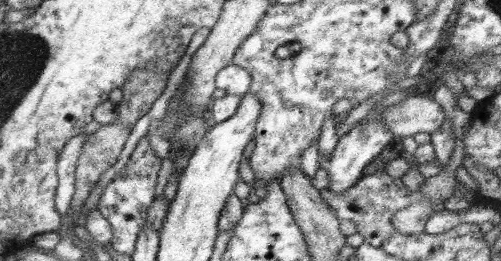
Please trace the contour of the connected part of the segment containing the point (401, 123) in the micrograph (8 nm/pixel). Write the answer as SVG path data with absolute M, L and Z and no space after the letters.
M416 92L405 100L401 100L401 103L388 107L382 113L382 120L395 136L409 137L416 133L432 134L447 121L447 117L445 110L437 101L421 94L421 92Z

